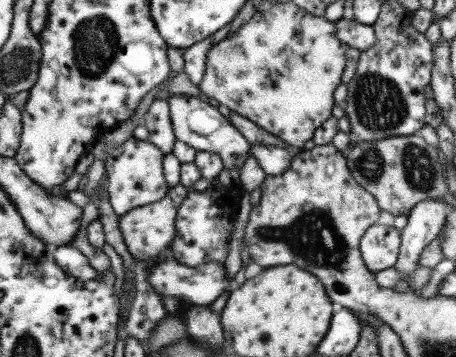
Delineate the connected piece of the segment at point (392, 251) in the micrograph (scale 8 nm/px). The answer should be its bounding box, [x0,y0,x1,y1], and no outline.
[360,223,401,273]

